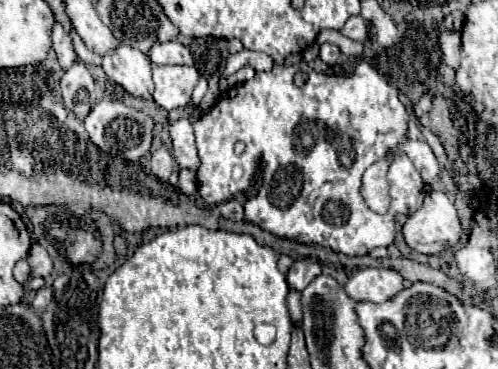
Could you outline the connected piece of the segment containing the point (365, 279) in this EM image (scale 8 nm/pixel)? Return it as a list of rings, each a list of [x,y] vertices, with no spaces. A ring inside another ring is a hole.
[[[364,268],[346,282],[344,290],[356,302],[386,302],[404,290],[404,278],[396,270]]]

